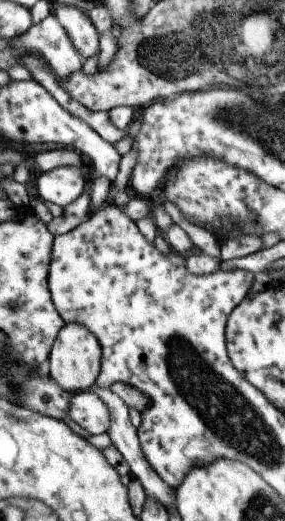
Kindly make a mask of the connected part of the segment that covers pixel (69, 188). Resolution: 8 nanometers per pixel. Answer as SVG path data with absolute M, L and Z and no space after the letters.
M59 167L42 172L37 179L40 197L63 208L82 197L86 185L86 175L80 167Z

